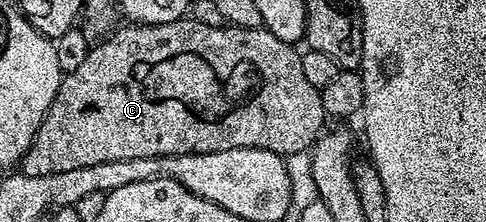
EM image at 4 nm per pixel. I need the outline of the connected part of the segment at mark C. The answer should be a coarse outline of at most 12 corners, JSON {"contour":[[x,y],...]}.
{"contour":[[125,24],[60,79],[19,172],[325,128],[263,27]]}

